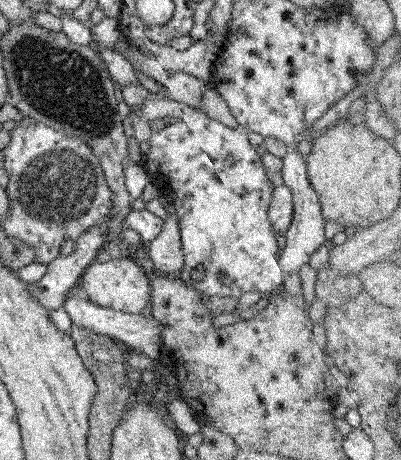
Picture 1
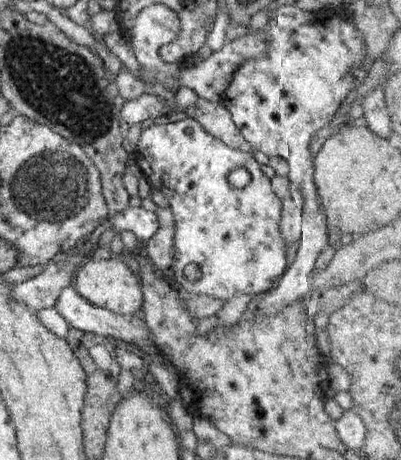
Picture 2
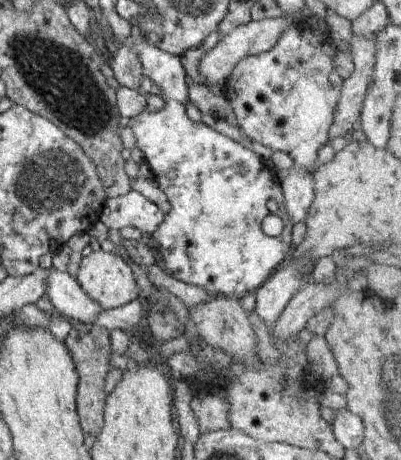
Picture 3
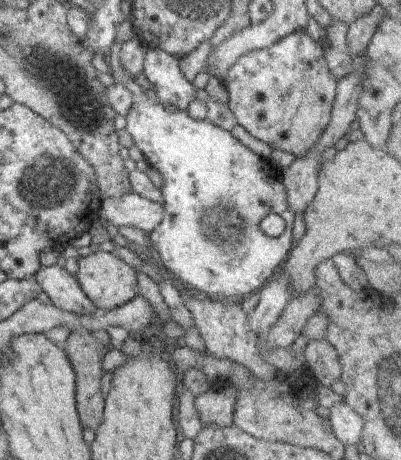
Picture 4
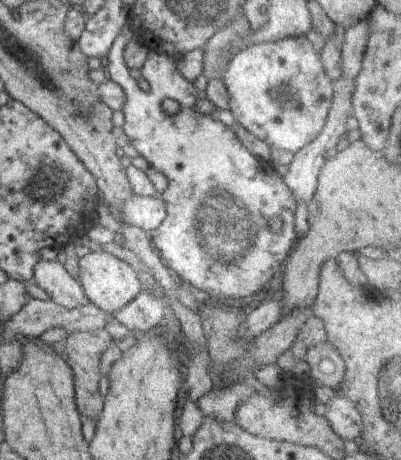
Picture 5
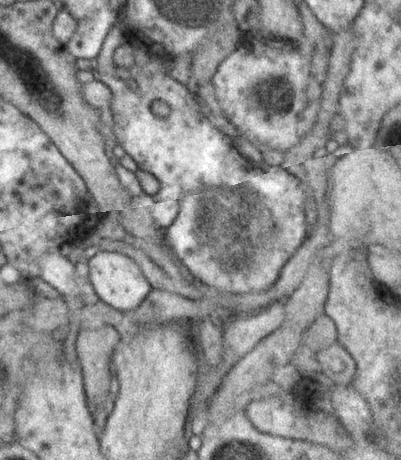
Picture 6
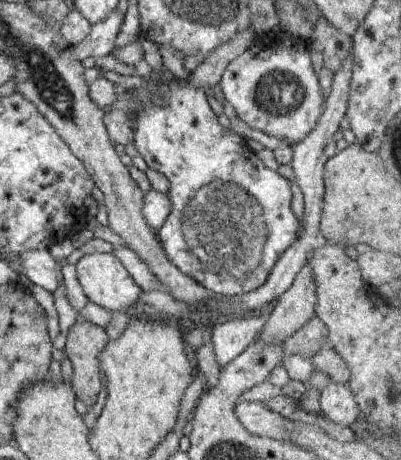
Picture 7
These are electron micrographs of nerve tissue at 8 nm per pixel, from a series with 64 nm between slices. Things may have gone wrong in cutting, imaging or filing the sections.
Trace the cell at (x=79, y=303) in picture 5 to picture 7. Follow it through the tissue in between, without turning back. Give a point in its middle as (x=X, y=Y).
(x=38, y=265)

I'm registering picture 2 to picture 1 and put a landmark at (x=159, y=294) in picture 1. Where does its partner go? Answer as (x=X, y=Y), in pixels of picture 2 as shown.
(x=154, y=292)

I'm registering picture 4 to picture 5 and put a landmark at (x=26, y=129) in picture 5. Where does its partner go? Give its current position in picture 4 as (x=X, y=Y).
(x=26, y=129)

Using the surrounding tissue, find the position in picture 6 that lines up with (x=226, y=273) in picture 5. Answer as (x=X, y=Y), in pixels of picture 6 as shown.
(x=236, y=272)

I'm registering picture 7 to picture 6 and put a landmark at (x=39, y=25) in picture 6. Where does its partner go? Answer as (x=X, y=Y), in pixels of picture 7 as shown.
(x=49, y=24)

